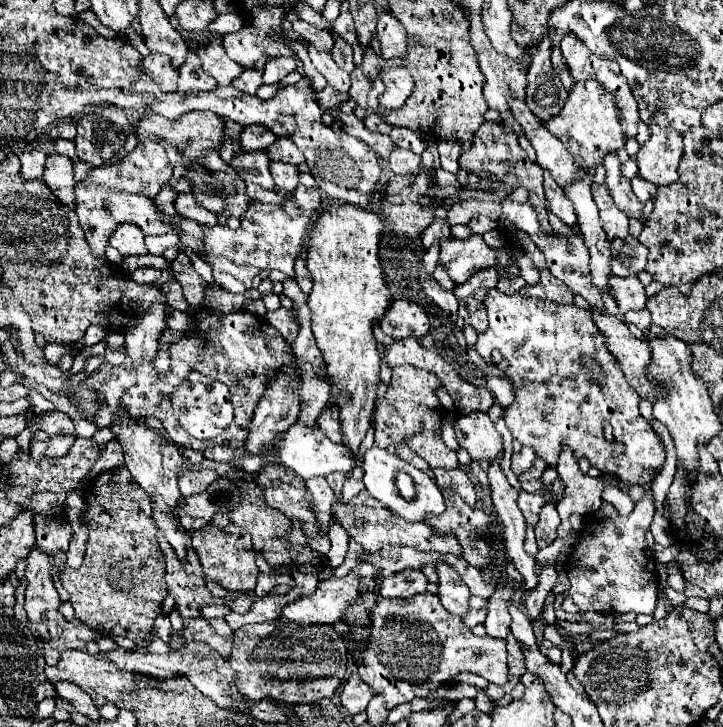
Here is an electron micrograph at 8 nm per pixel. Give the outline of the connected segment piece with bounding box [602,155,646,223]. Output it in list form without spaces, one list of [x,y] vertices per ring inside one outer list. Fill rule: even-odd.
[[[608,155],[604,157],[602,165],[606,167],[606,185],[610,189],[610,195],[614,199],[614,203],[632,219],[638,219],[640,223],[646,223],[644,213],[642,213],[642,203],[636,199],[634,191],[632,191],[632,183],[630,179],[622,177],[620,173],[620,161],[618,155]]]

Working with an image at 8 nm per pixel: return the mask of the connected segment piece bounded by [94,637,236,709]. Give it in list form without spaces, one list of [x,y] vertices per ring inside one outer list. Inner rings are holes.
[[[154,637],[154,641],[146,647],[138,647],[132,651],[124,651],[124,649],[112,649],[106,653],[96,653],[96,659],[106,659],[112,661],[118,669],[130,671],[130,673],[146,673],[150,677],[158,677],[158,679],[170,679],[176,675],[186,675],[204,695],[212,697],[212,701],[218,707],[232,707],[234,701],[226,695],[226,691],[236,685],[234,673],[230,669],[230,663],[226,659],[222,659],[214,649],[210,649],[206,643],[188,643],[186,647],[172,651],[168,645],[164,645],[164,641],[160,637]]]

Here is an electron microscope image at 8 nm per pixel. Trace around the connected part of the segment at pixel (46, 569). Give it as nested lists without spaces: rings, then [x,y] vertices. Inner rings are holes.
[[[34,545],[34,551],[28,555],[28,567],[26,567],[26,601],[24,607],[28,611],[28,621],[36,627],[40,637],[48,637],[46,623],[42,615],[48,609],[58,609],[60,607],[60,595],[54,587],[52,575],[50,575],[50,563],[42,551],[38,551],[38,545]]]

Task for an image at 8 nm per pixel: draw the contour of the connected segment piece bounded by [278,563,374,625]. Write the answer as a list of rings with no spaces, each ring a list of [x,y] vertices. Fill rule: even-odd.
[[[358,563],[348,575],[344,577],[332,577],[332,579],[326,579],[326,581],[320,581],[320,585],[316,587],[316,591],[308,597],[300,597],[292,603],[286,603],[282,607],[282,613],[278,617],[280,623],[294,623],[294,625],[330,625],[330,623],[336,623],[340,619],[340,615],[344,613],[346,605],[350,601],[354,601],[360,593],[360,577],[364,575],[374,575],[374,567],[370,563]]]

